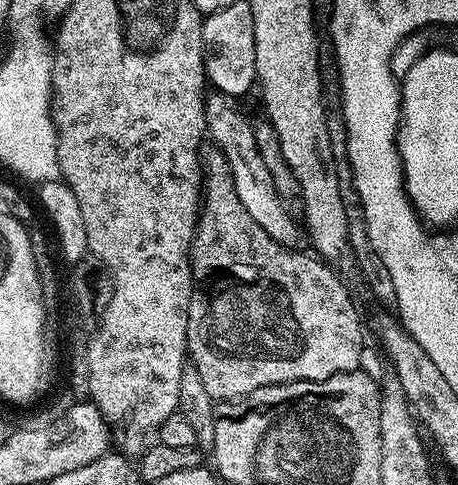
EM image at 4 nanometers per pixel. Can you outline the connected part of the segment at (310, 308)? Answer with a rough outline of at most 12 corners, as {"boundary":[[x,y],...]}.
{"boundary":[[203,145],[186,349],[211,400],[363,365],[335,267]]}

